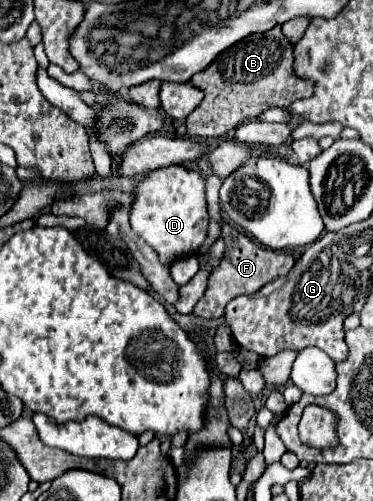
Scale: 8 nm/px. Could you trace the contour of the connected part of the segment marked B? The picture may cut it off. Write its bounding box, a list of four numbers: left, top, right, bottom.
[185,25,315,137]

